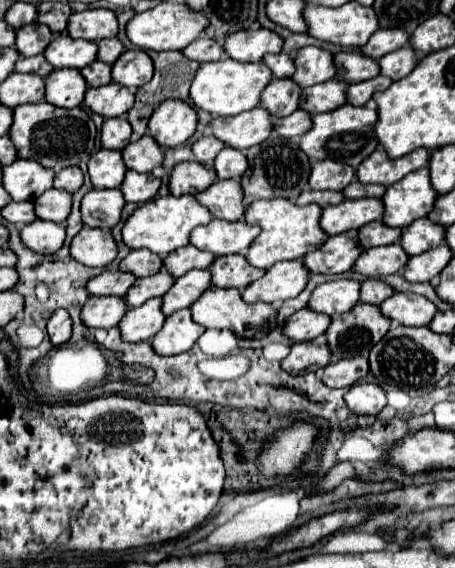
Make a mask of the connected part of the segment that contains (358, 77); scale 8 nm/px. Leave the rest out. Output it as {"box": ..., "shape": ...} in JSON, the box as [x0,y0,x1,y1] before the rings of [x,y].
{"box":[334,53,380,83],"shape":[[[336,53],[334,63],[338,67],[338,77],[348,83],[360,83],[368,81],[376,75],[380,75],[380,65],[372,57],[366,57],[362,53]]]}

